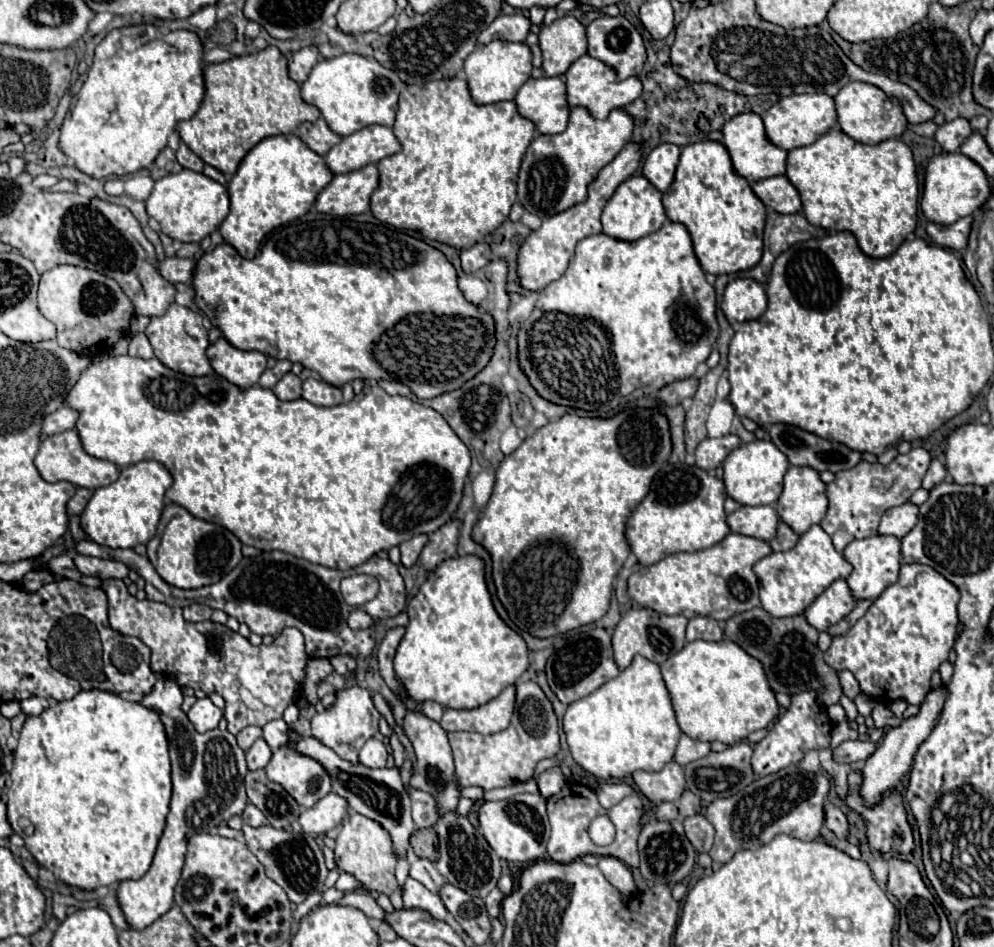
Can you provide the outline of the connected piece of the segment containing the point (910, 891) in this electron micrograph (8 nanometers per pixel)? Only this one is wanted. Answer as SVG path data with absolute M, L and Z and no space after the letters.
M899 858L889 860L887 890L899 900L899 904L911 904L915 896L919 896L919 900L935 900L929 888L925 886L919 870L911 862Z

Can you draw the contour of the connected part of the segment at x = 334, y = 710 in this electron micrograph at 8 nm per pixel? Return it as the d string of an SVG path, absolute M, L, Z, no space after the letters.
M353 686L353 688L341 690L337 694L335 706L331 706L329 710L313 716L311 734L317 740L321 740L325 746L333 748L341 758L357 762L357 754L359 754L363 742L367 742L369 738L373 738L379 732L379 720L381 720L381 714L373 708L369 690Z

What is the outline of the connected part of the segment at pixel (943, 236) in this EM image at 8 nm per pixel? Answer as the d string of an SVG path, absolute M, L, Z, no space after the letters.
M971 216L957 220L951 226L939 226L939 224L927 224L927 234L931 238L933 244L941 244L949 250L963 250L967 246L967 238L969 238L969 230L971 230Z

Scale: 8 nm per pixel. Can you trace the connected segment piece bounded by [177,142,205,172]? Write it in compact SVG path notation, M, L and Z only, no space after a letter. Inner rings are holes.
M183 142L179 144L179 148L177 148L177 160L179 160L179 164L183 166L183 168L187 168L187 170L193 170L193 172L203 172L203 160L197 156L197 154L193 154Z

